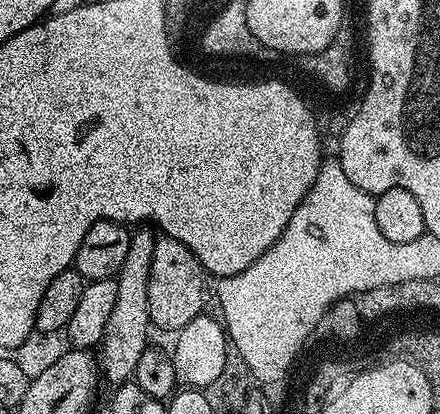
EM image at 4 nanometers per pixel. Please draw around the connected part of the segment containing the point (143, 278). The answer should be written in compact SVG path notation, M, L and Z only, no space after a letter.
M137 228L129 235L127 257L123 260L123 268L117 273L117 299L111 317L107 320L105 335L99 347L99 370L112 384L130 381L135 372L135 364L139 364L139 356L150 345L151 303L147 301L147 284L151 280L151 256L155 256L155 244L158 235L149 228Z

